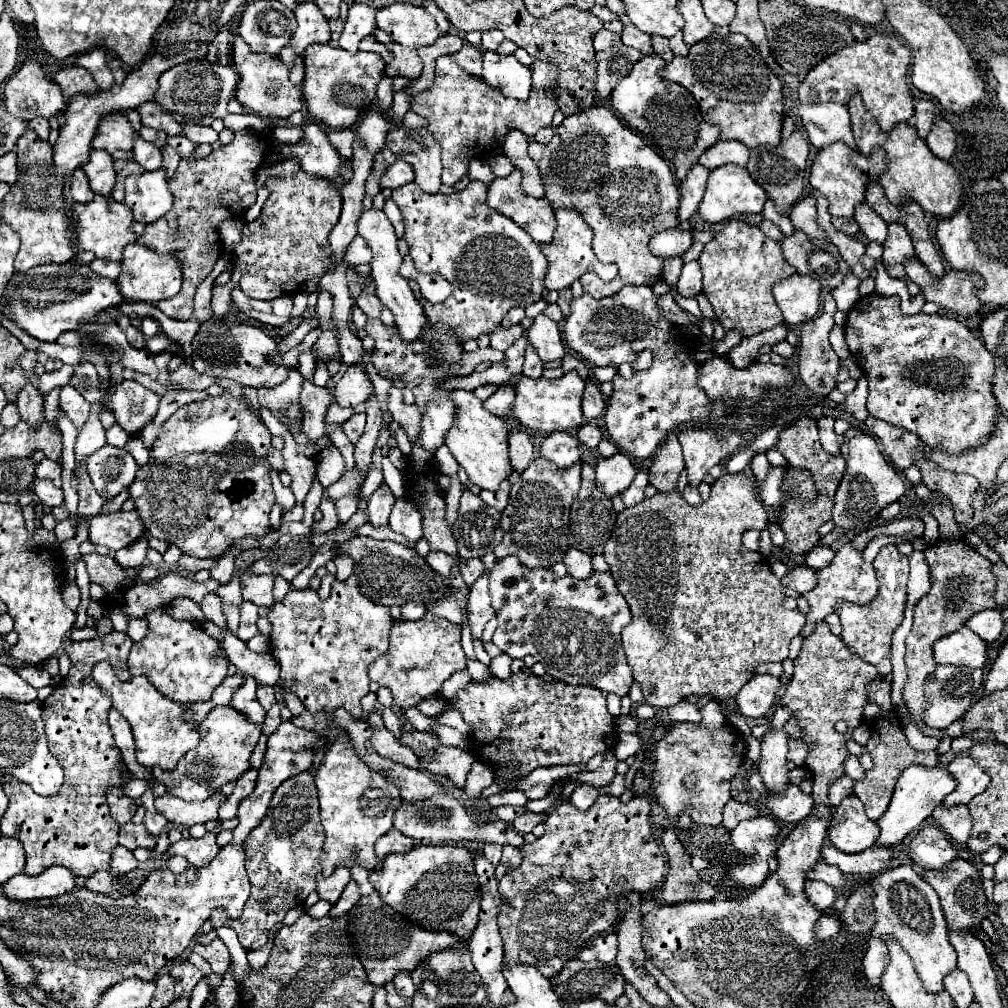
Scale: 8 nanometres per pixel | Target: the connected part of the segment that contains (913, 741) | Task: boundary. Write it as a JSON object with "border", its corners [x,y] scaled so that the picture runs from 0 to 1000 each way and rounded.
{"border":[[[898,717],[896,725],[898,725],[898,731],[902,735],[902,741],[906,741],[908,745],[926,745],[932,739],[932,733],[916,729],[906,717]]]}

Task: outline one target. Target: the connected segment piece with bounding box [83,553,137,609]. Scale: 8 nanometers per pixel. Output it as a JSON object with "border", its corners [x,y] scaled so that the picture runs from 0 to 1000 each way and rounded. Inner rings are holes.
{"border":[[[82,551],[82,557],[86,561],[86,568],[88,574],[96,580],[100,580],[106,588],[106,592],[100,598],[100,602],[104,604],[112,604],[112,602],[120,602],[124,598],[124,588],[128,584],[128,580],[124,578],[126,574],[134,576],[136,574],[136,564],[124,564],[124,563],[116,563],[116,557],[110,551]]]}

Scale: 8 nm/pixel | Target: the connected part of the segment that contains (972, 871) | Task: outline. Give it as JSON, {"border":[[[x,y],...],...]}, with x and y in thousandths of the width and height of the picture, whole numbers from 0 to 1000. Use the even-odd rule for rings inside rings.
{"border":[[[949,850],[949,852],[945,852],[945,856],[938,858],[936,862],[916,864],[914,870],[930,884],[938,912],[941,916],[941,924],[957,924],[963,928],[971,926],[973,914],[977,914],[981,908],[981,900],[979,900],[979,890],[977,890],[977,882],[975,882],[975,872],[965,856]]]}

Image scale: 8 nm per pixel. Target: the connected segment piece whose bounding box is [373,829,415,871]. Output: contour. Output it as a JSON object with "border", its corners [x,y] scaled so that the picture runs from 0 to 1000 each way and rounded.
{"border":[[[390,822],[384,824],[384,826],[372,836],[374,858],[372,858],[370,864],[376,864],[376,862],[380,860],[380,854],[382,854],[382,850],[384,850],[386,846],[402,846],[402,844],[410,842],[410,838],[412,838],[412,834],[406,832],[406,830],[402,830],[402,828],[398,828],[396,824],[390,824]]]}

